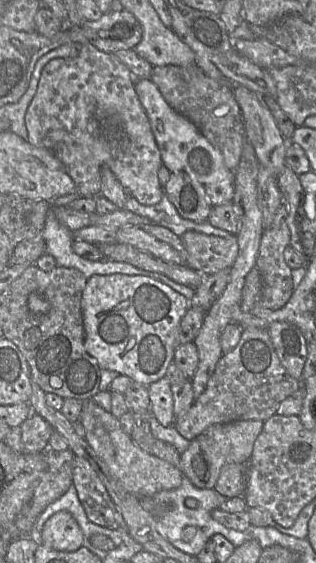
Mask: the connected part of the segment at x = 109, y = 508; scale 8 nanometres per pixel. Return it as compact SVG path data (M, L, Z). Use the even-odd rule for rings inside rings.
M75 456L72 481L91 522L111 530L127 528L104 484L86 459Z

